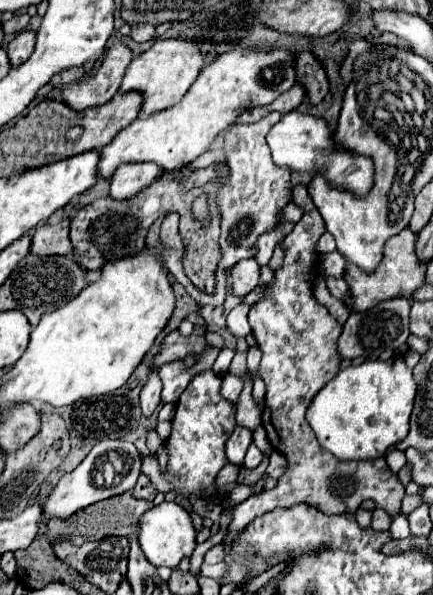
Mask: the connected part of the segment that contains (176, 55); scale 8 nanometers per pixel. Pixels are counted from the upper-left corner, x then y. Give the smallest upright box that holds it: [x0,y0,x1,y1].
[120,39,204,117]

